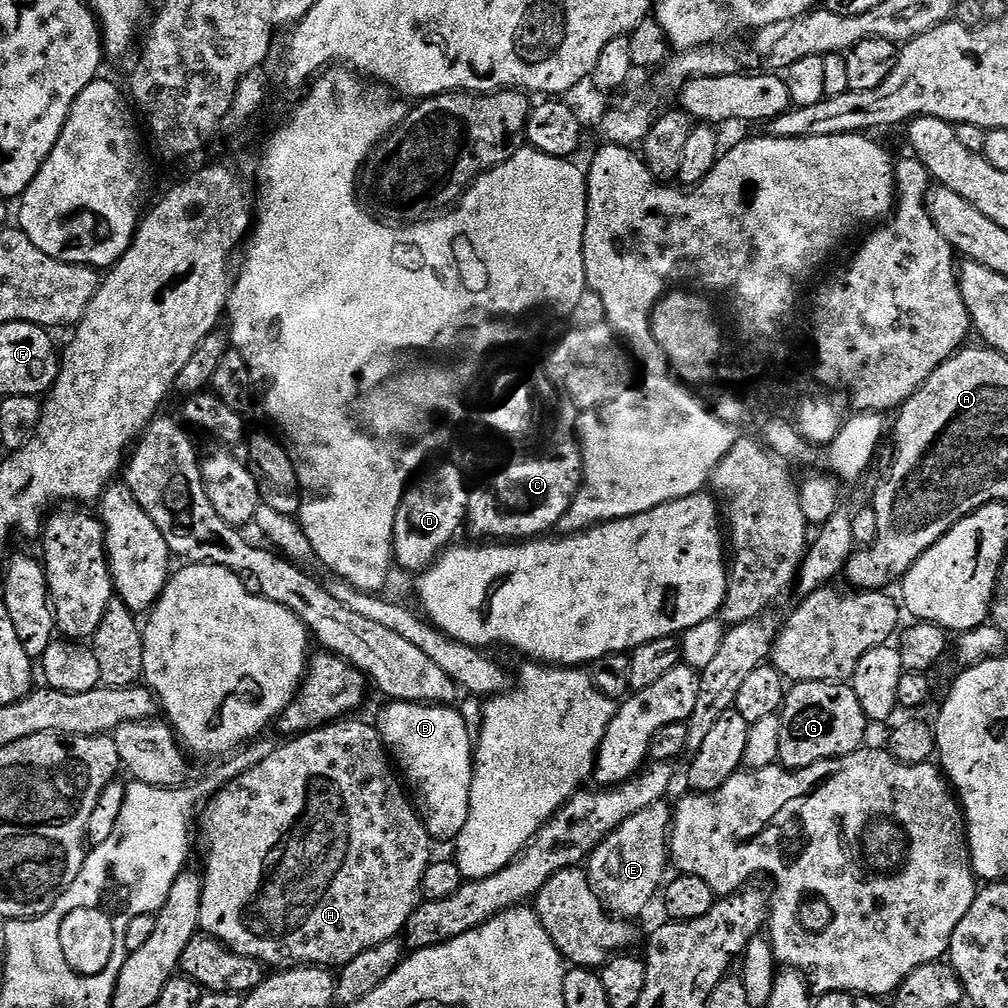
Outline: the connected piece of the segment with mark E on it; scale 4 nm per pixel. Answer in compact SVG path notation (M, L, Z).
M659 800L654 806L646 806L646 810L638 810L638 814L619 824L588 857L588 881L612 915L637 918L651 906L655 896L657 899L666 880L664 871L670 868L669 833L673 809L671 803Z

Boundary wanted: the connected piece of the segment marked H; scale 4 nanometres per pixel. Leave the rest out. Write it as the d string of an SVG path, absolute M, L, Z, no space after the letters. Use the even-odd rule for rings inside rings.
M356 719L329 722L322 728L293 735L289 739L292 741L277 746L266 762L258 762L254 770L246 770L246 774L234 778L234 782L227 784L203 805L202 824L204 820L204 840L208 843L208 853L204 856L202 867L204 885L200 903L200 932L205 936L213 936L234 950L234 954L254 958L272 970L305 966L339 970L346 966L346 962L354 962L354 958L358 958L358 954L365 950L382 946L382 942L387 940L397 939L403 933L410 914L414 914L422 902L420 883L422 874L426 874L428 865L434 859L434 841L428 835L417 805L412 805L404 793L405 785L390 759L388 749L384 747L379 727L375 723L363 724Z

